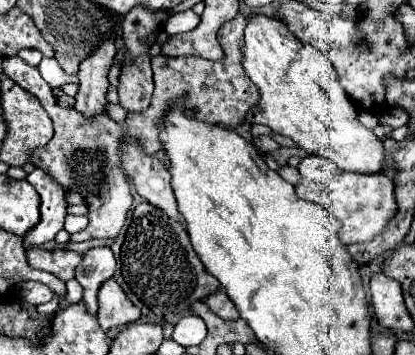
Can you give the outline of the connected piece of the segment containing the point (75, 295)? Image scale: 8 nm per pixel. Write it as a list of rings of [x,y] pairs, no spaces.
[[[77,279],[67,281],[67,303],[65,303],[65,305],[61,305],[61,309],[57,309],[55,313],[59,313],[59,311],[67,309],[67,307],[69,307],[69,305],[73,305],[73,303],[79,303],[79,301],[81,301],[81,297],[83,297],[83,289],[81,289],[79,281],[77,281]]]

